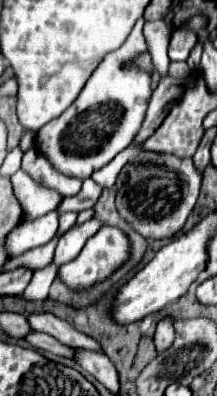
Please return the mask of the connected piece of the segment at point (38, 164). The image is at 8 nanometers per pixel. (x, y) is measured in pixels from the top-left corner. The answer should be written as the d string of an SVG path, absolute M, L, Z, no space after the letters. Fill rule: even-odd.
M32 146L32 148L24 154L24 158L22 158L22 170L24 170L28 176L32 176L38 184L42 184L42 186L46 186L46 188L50 188L50 190L56 190L56 192L60 192L62 196L74 196L74 194L80 190L80 186L82 186L80 180L68 178L68 176L56 172L56 170L48 164L48 160L40 154L40 150L38 150L36 146Z

